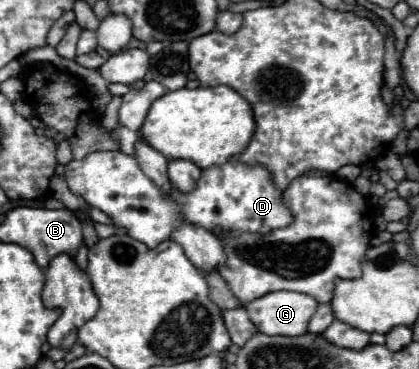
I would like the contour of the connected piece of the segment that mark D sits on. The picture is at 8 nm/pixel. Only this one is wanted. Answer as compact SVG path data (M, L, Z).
M101 151L87 155L83 161L71 161L65 165L65 179L75 195L81 195L91 207L105 211L117 227L125 227L133 239L147 243L147 247L157 247L169 239L169 233L181 221L201 225L209 231L231 229L235 233L269 233L293 221L293 215L283 205L281 191L271 181L271 173L265 167L249 167L235 159L205 169L193 193L185 195L173 189L171 199L161 195L159 187L139 169L135 157L121 151Z

